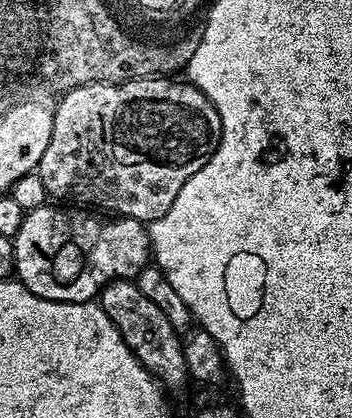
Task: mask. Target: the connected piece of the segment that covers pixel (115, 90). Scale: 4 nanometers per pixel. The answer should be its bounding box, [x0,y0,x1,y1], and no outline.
[36,75,223,222]

